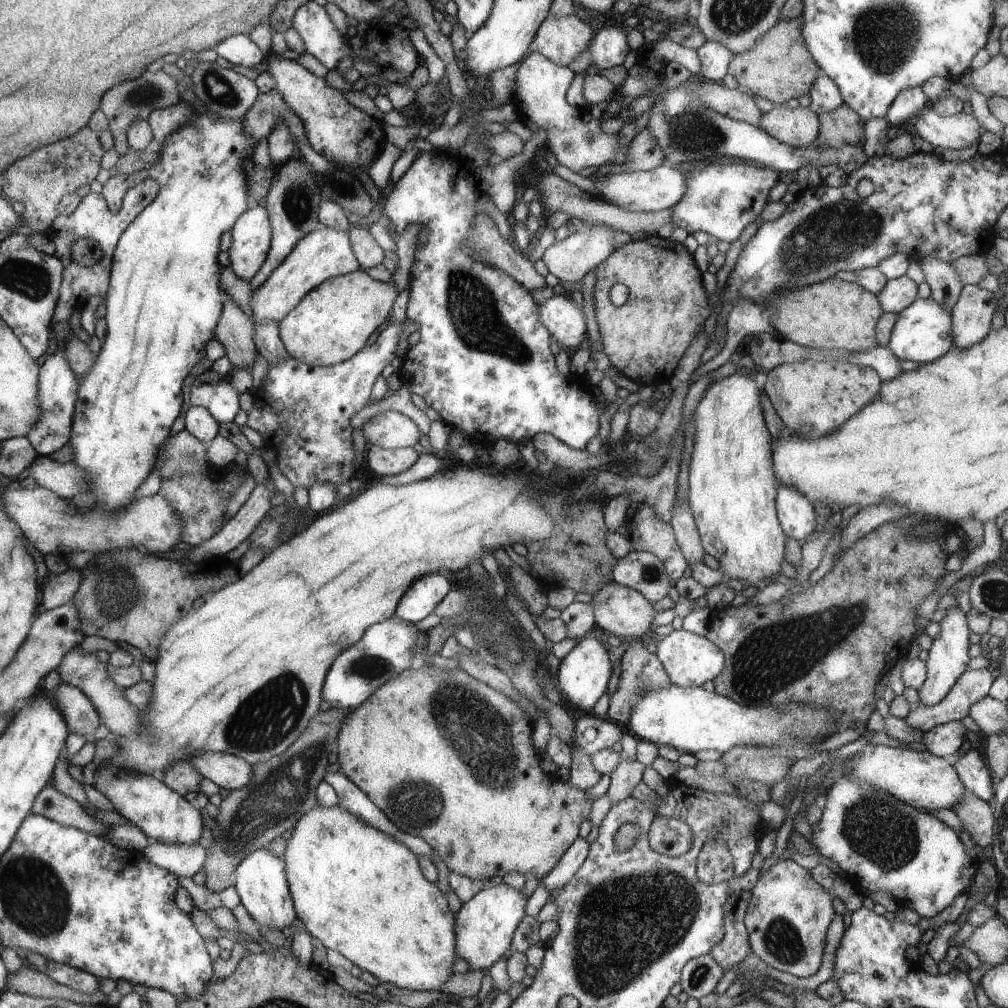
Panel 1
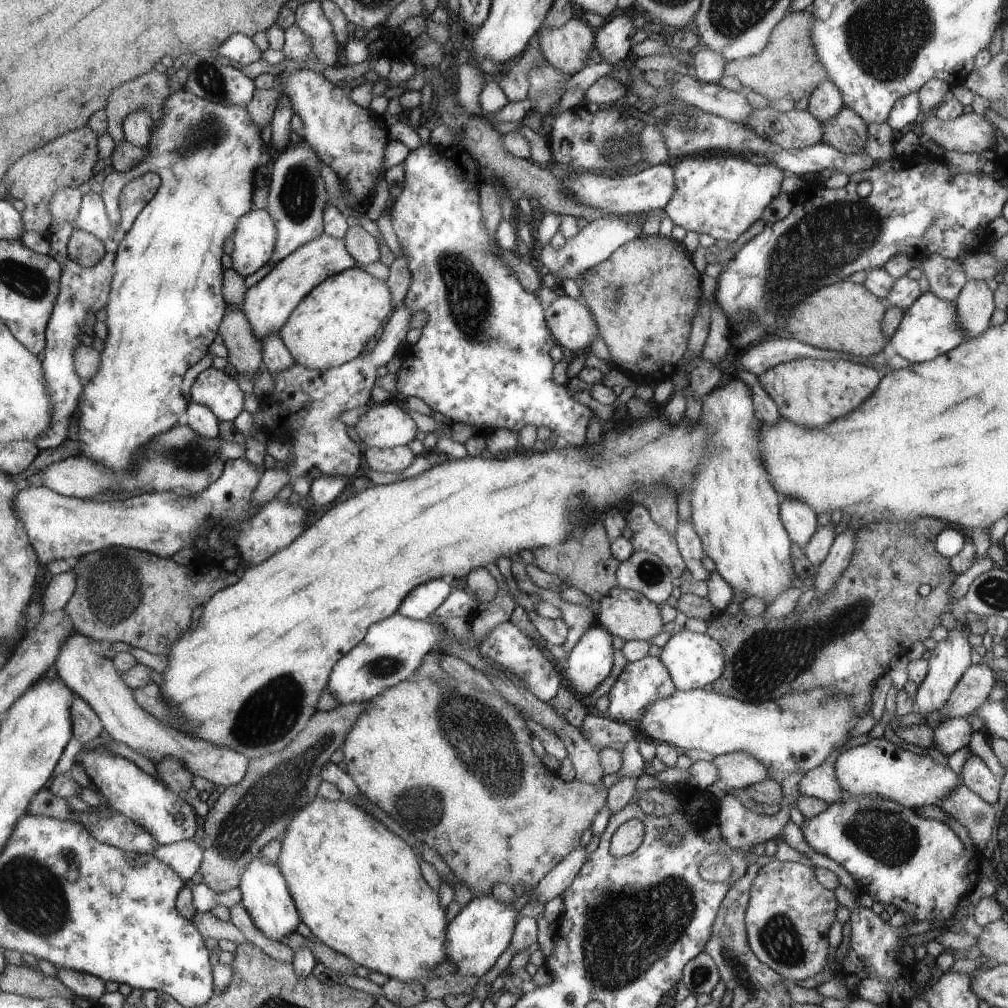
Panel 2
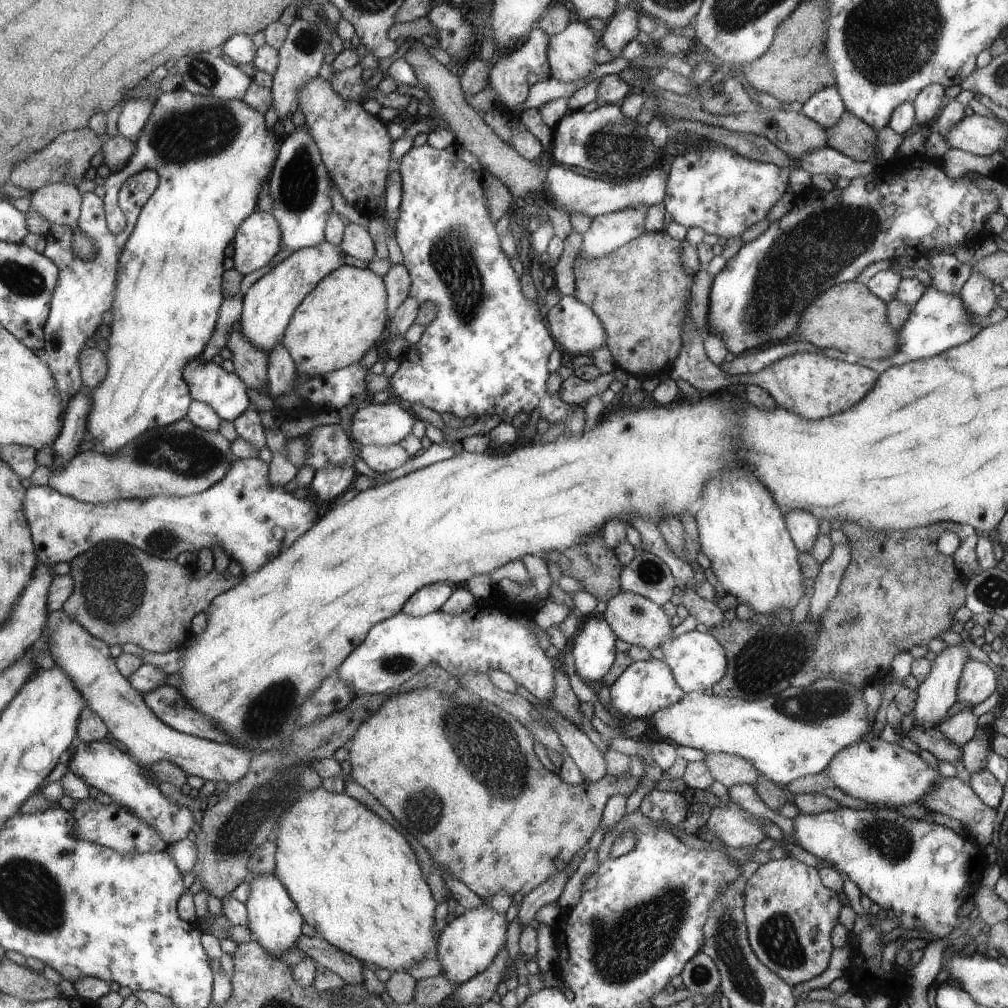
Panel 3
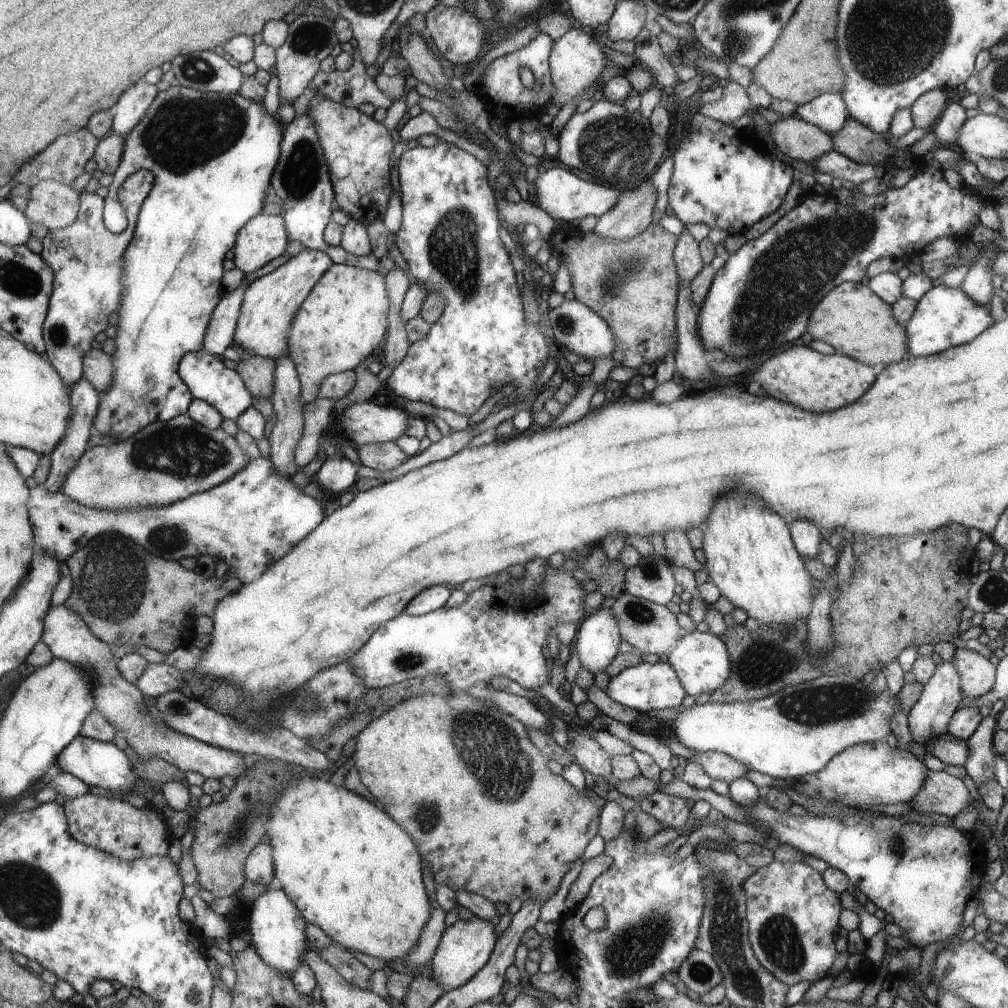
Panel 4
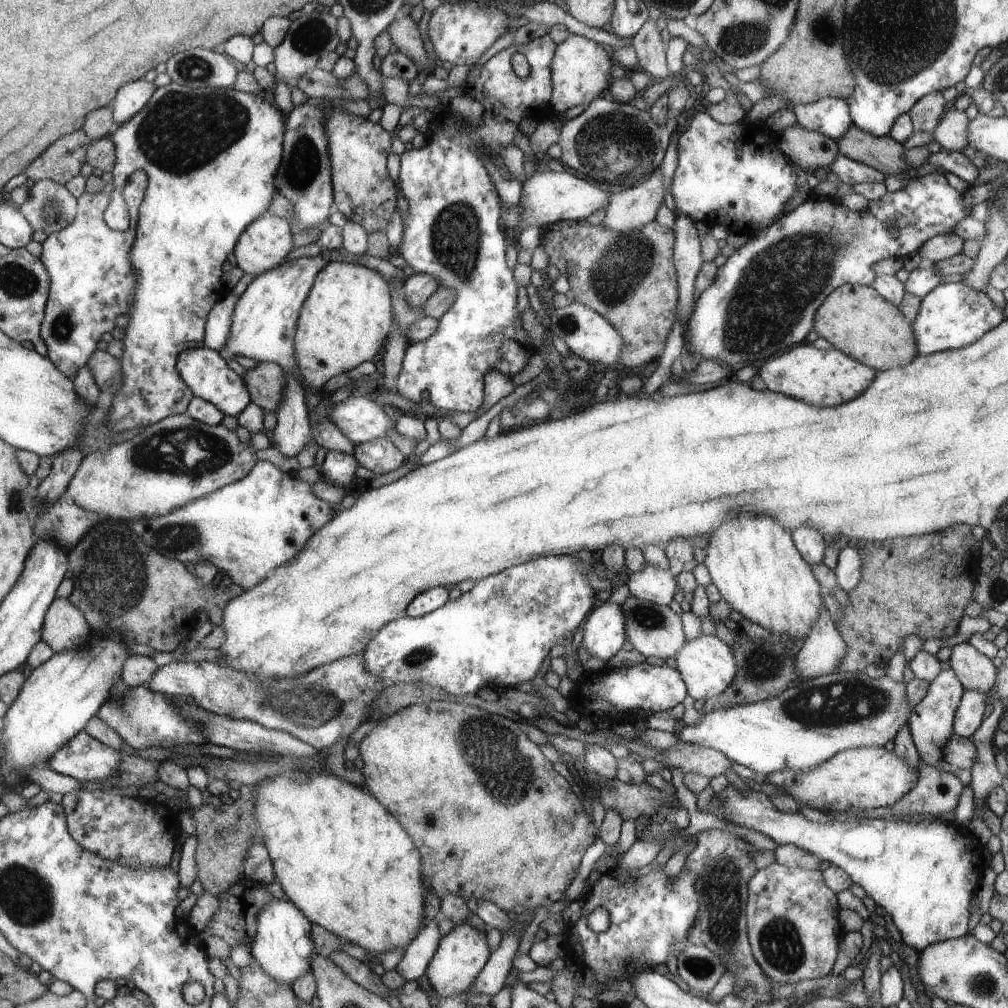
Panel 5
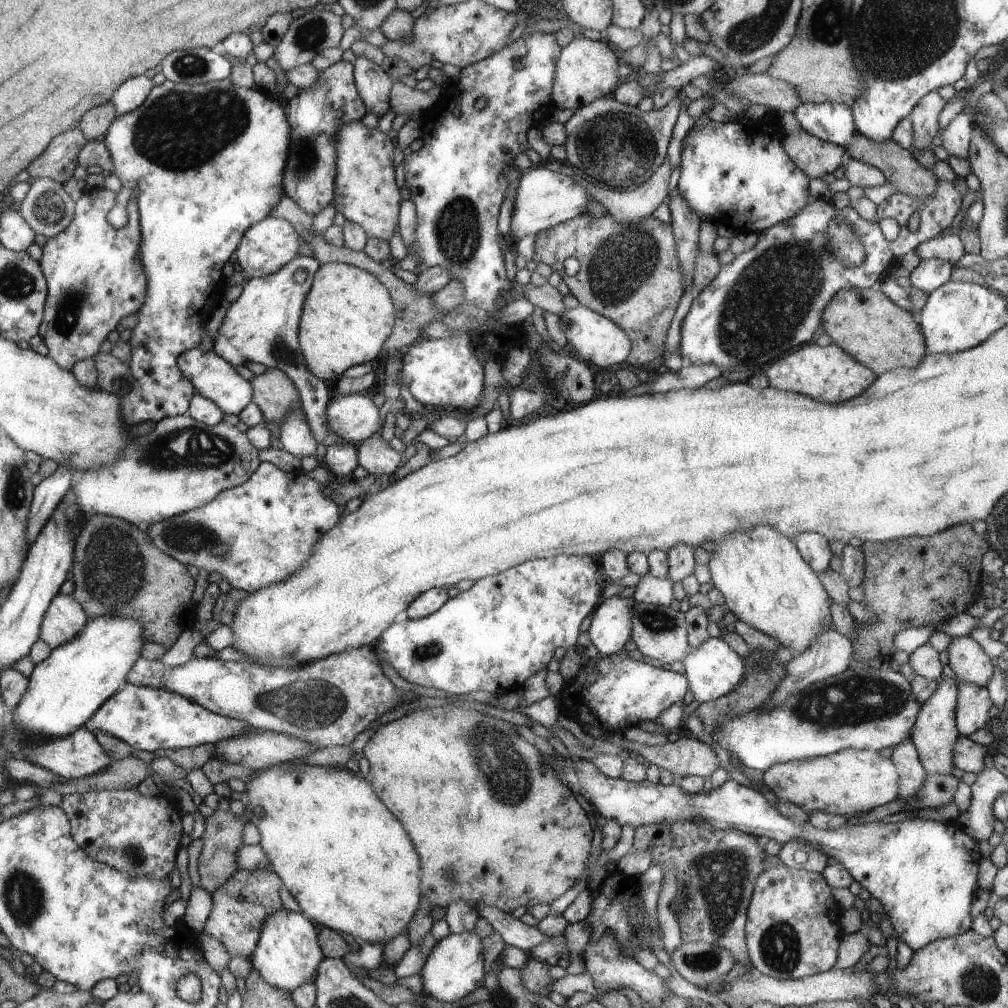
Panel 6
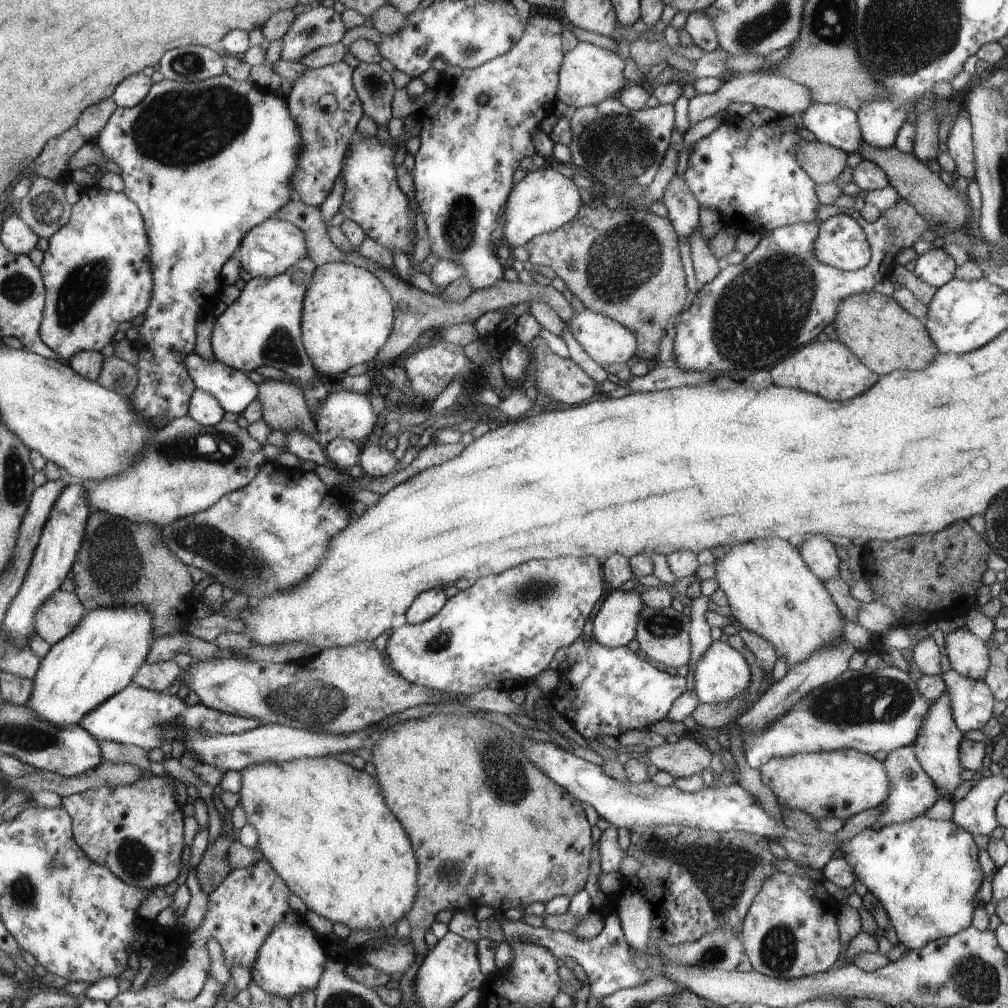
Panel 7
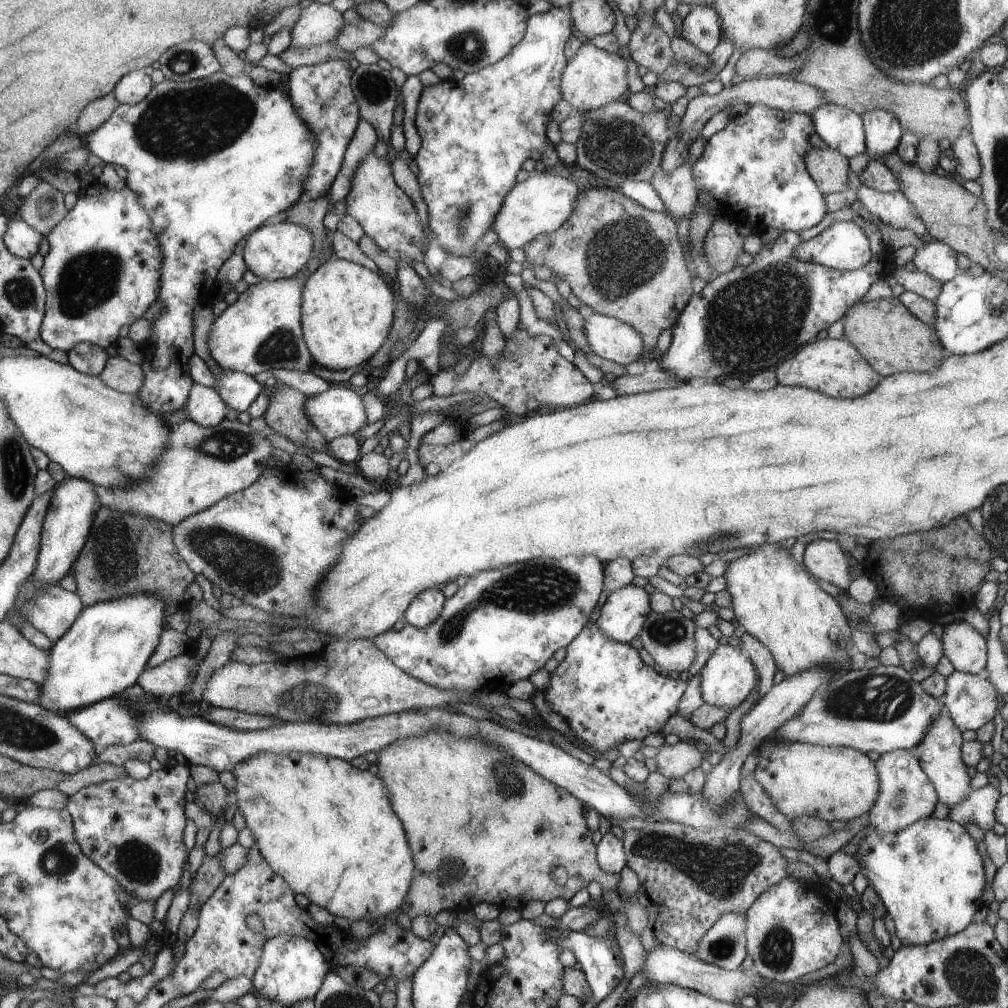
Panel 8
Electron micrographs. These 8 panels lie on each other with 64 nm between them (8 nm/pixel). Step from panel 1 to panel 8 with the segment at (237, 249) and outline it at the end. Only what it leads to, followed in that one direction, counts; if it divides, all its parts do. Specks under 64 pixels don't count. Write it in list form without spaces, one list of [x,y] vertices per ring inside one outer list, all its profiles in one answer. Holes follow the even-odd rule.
[[[270,221],[258,227],[246,238],[246,244],[241,252],[248,270],[258,278],[288,280],[306,268],[310,259],[313,258],[312,250],[314,250],[314,236],[310,234],[310,228],[304,228],[290,221]]]

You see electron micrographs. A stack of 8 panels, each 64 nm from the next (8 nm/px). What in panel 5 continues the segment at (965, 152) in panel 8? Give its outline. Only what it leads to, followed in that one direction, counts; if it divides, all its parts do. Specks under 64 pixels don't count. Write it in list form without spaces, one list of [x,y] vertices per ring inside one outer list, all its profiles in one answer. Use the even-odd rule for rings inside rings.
[[[953,107],[945,112],[933,135],[937,143],[948,152],[961,152],[968,146],[968,124],[970,120],[964,111]]]

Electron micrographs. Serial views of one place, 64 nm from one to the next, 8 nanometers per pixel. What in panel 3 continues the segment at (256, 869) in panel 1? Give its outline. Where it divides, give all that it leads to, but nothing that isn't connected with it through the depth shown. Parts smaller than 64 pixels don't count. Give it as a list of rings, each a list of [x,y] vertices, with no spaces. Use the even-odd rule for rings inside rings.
[[[249,874],[250,896],[245,905],[248,915],[248,928],[251,930],[252,940],[258,942],[266,949],[274,960],[280,960],[280,956],[296,948],[298,940],[302,938],[302,924],[304,917],[294,904],[293,897],[289,895],[288,889],[274,874]]]

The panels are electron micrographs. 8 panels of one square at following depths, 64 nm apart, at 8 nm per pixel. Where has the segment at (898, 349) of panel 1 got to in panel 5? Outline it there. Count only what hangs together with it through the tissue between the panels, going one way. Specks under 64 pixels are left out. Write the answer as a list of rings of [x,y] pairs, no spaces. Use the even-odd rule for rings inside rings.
[[[963,281],[942,283],[922,297],[920,312],[911,321],[920,355],[958,350],[978,342],[986,332],[1005,319],[1004,309],[997,307],[985,292],[966,286]]]

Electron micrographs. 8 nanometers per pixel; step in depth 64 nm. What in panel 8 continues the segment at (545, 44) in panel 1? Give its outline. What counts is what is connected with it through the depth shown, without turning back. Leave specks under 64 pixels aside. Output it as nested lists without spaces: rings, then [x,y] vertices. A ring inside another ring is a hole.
[[[592,43],[584,44],[562,72],[561,90],[562,98],[569,102],[576,112],[590,112],[610,102],[622,101],[622,98],[628,94],[626,62],[618,53],[608,54],[608,51],[598,50],[598,47]]]

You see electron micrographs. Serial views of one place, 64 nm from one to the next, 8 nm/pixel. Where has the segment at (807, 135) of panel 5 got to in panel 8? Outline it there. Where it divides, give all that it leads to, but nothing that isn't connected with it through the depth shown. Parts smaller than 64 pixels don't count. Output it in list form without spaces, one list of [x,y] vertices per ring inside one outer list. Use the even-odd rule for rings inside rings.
[[[814,149],[806,155],[806,168],[822,193],[830,194],[848,187],[849,158],[837,150]]]

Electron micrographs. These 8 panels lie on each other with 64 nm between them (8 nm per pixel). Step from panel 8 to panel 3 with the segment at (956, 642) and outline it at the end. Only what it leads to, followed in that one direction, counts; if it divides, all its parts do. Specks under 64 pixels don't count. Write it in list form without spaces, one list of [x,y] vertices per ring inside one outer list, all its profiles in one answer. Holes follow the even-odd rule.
[[[972,659],[962,668],[958,685],[958,703],[955,710],[970,711],[997,690],[998,677],[986,663]]]

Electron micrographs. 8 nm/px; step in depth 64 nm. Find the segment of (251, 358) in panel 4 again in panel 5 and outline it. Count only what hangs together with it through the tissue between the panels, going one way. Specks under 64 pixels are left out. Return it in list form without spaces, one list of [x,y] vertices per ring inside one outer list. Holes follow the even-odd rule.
[[[257,362],[256,368],[247,370],[244,384],[248,388],[251,402],[265,411],[276,414],[278,406],[282,404],[282,392],[286,392],[284,371],[278,364],[271,362]]]

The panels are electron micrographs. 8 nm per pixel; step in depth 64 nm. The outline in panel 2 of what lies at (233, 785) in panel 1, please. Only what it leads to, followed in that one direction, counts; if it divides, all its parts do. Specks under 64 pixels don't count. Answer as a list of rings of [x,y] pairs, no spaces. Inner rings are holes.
[[[75,629],[72,636],[66,638],[66,642],[62,644],[57,660],[54,660],[54,666],[58,678],[62,678],[62,682],[69,685],[70,690],[78,693],[78,696],[94,709],[112,740],[123,742],[151,761],[159,761],[170,756],[182,762],[184,768],[193,776],[206,778],[215,785],[222,784],[228,787],[238,784],[244,778],[249,759],[238,750],[232,750],[228,746],[216,746],[212,742],[190,736],[180,736],[172,728],[166,728],[166,723],[146,712],[138,704],[132,688],[122,680],[113,660],[105,656],[105,650],[104,644],[84,636]]]

